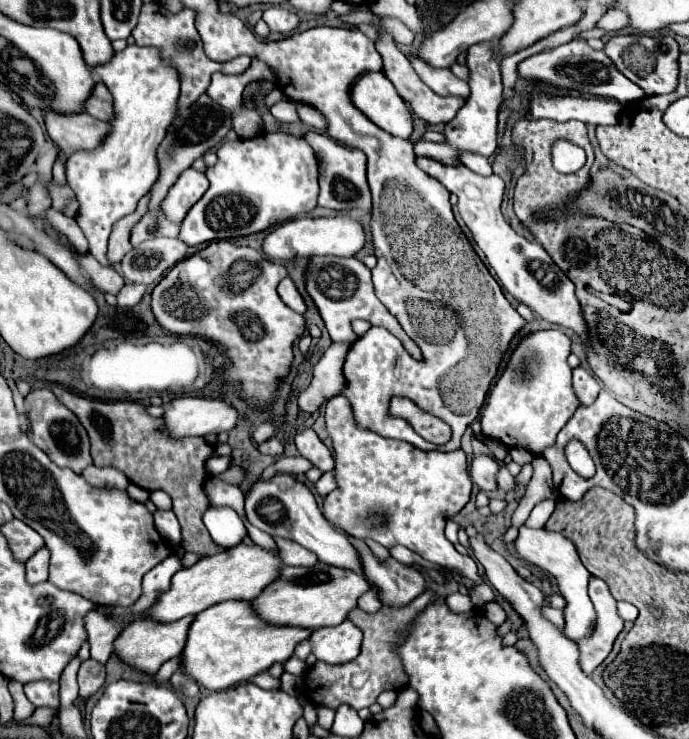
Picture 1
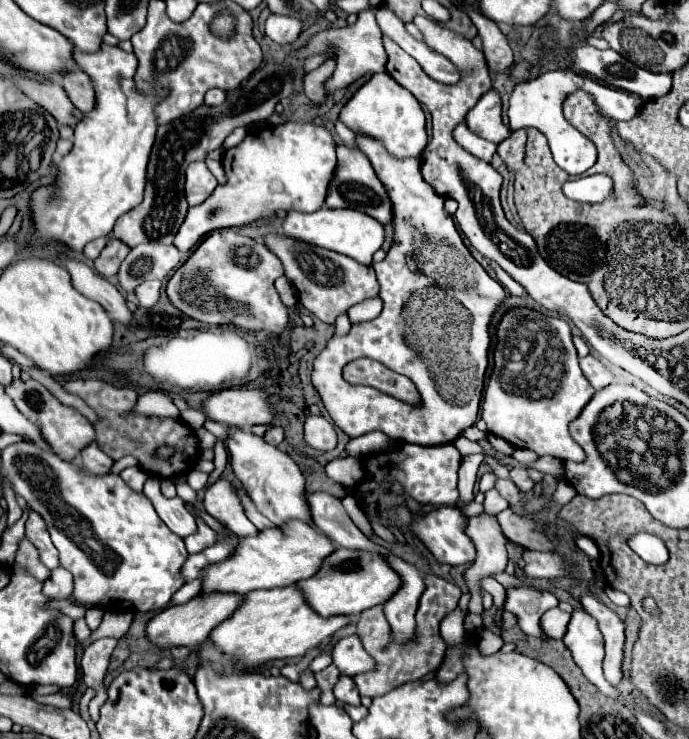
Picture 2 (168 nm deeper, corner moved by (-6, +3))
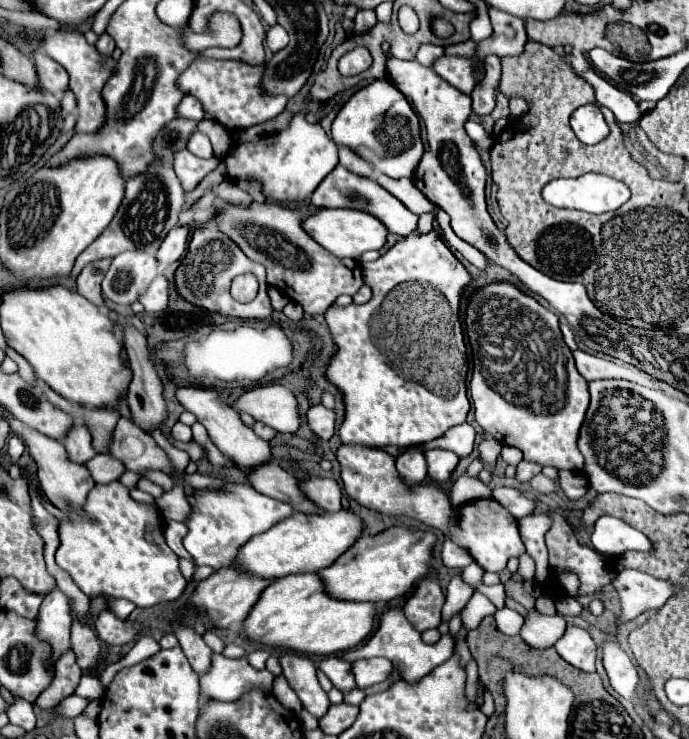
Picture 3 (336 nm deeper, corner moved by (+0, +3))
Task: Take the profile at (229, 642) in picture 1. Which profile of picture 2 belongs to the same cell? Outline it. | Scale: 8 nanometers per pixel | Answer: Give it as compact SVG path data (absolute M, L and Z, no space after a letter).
M296 586L274 588L274 590L254 590L242 596L240 606L234 614L220 622L210 632L210 642L222 652L236 658L240 670L256 670L270 660L304 656L308 650L322 644L336 630L350 622L348 616L318 616L306 602Z

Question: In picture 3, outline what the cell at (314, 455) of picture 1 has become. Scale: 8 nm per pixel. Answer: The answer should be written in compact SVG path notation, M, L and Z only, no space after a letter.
M316 404L308 410L308 426L326 442L334 436L334 422L336 422L336 414L334 410L324 408L322 404Z

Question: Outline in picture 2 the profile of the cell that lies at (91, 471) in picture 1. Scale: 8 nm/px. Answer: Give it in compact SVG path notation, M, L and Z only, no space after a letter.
M92 442L92 446L88 446L88 450L84 450L84 454L80 456L80 462L82 462L82 466L84 466L88 472L92 472L92 474L96 474L96 476L110 474L110 468L112 468L112 464L114 464L114 460L108 458L108 456L96 446L96 442Z

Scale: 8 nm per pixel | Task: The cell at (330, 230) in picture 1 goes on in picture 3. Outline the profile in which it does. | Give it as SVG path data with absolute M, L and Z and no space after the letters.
M324 208L318 214L306 218L302 226L330 254L338 258L354 258L354 260L366 250L380 250L386 244L386 236L388 236L386 226L378 218L374 218L368 212L352 210L352 208L336 208L336 210Z

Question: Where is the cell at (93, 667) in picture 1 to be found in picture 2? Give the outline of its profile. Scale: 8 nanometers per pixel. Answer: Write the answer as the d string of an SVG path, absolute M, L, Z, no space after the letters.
M100 638L92 642L82 656L82 680L88 688L94 688L96 695L89 703L89 714L94 723L99 720L100 708L107 700L107 692L104 687L104 676L108 672L110 656L114 652L118 640L114 638Z

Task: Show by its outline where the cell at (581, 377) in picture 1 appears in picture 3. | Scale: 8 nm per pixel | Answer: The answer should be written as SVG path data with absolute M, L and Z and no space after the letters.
M574 350L574 360L576 360L578 372L588 382L602 380L602 378L626 378L626 380L640 382L640 378L644 378L634 366L620 364L620 362L614 362L614 360L606 360L606 358L588 354L584 350Z

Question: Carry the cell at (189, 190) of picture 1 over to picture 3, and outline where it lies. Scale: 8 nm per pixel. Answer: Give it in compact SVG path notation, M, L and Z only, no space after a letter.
M180 150L178 154L174 154L174 170L186 192L190 192L216 166L218 166L218 158L204 160L204 158L194 156L188 150Z

